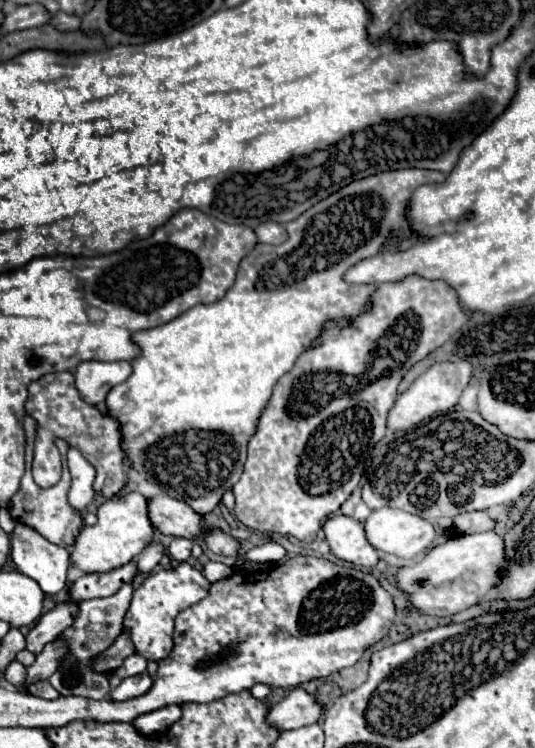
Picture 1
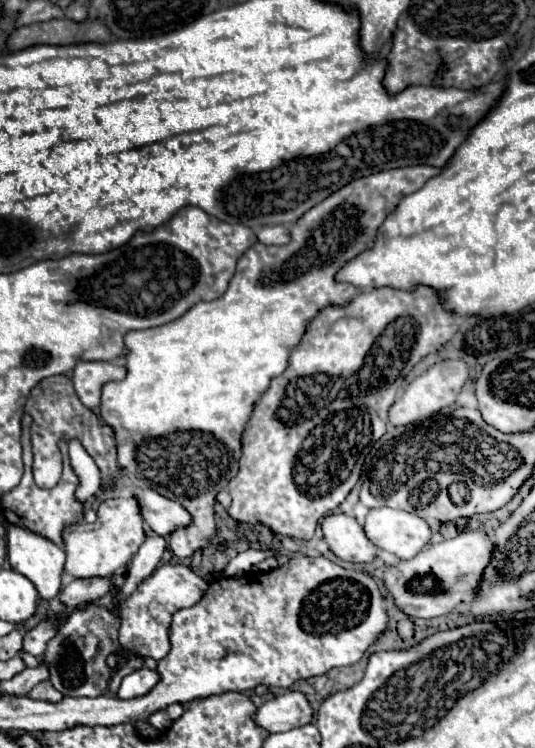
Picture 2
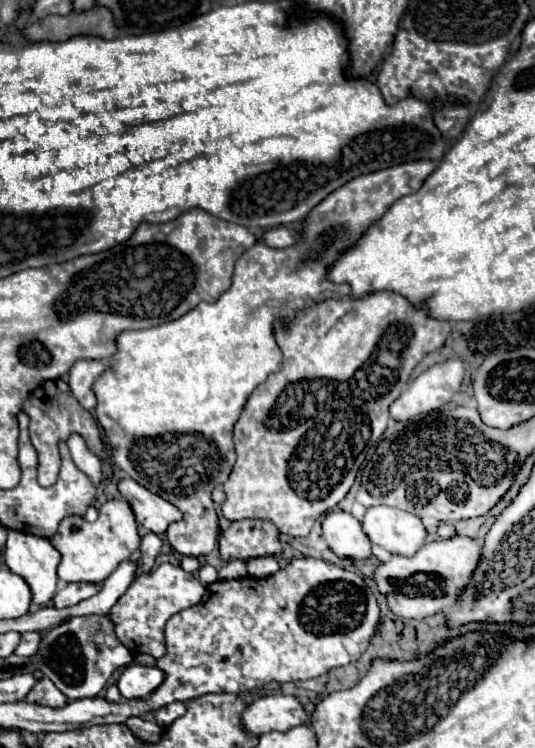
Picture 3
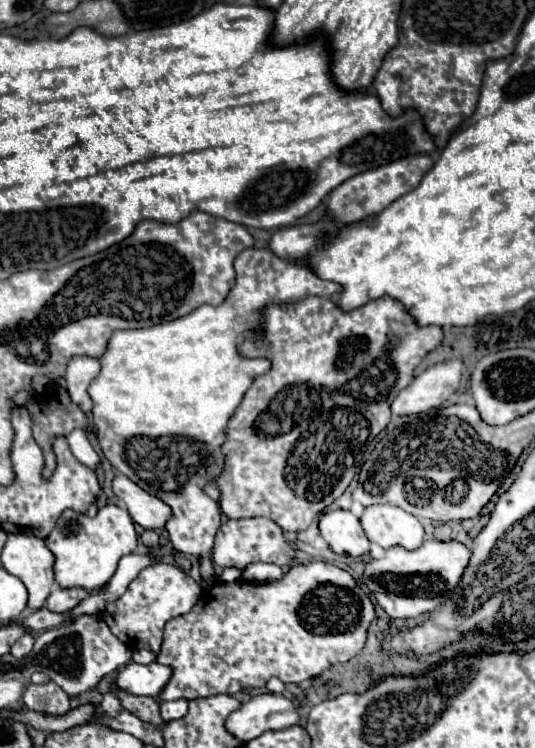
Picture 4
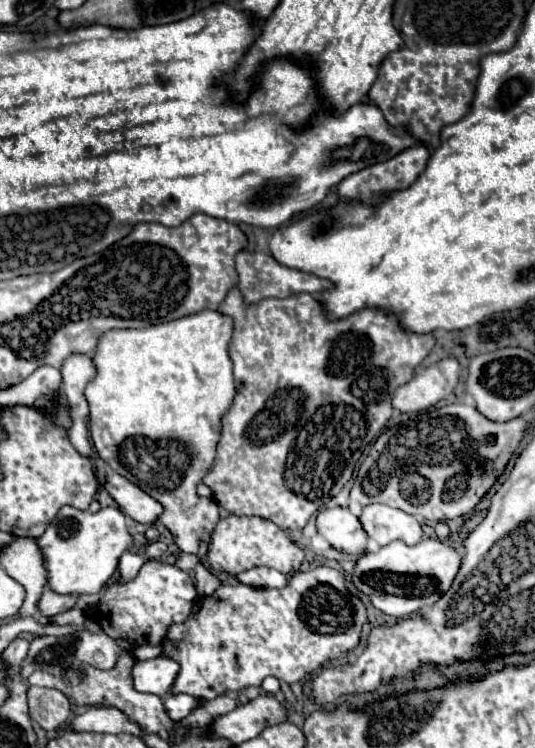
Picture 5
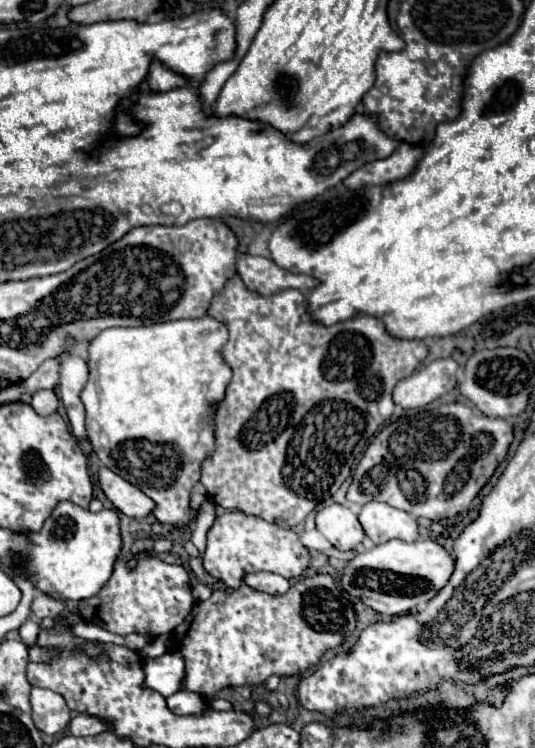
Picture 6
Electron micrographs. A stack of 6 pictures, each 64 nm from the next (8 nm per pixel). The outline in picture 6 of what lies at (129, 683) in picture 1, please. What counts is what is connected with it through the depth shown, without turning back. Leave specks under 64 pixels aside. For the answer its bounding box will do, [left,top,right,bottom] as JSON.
[144,650,184,696]

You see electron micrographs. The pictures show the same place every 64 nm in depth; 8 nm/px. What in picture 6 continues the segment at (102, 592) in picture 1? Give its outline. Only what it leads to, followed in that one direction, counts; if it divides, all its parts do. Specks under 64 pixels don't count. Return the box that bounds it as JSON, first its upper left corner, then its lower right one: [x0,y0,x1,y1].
[32,594,64,618]

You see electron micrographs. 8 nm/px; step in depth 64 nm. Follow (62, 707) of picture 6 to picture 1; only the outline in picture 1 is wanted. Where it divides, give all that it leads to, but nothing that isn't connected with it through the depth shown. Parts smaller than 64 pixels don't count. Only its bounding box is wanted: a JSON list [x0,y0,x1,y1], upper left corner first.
[28,680,60,700]

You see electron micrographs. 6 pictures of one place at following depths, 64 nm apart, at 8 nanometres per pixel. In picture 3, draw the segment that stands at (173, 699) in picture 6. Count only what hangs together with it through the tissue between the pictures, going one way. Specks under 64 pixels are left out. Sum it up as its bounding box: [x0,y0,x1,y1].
[154,702,186,728]

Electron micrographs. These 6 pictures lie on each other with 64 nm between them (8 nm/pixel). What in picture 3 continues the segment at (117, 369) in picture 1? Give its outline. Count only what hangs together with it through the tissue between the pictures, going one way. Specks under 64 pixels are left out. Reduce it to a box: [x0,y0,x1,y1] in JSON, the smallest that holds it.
[68,360,106,410]

